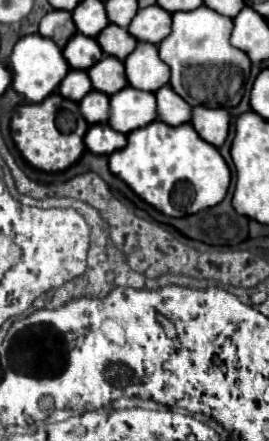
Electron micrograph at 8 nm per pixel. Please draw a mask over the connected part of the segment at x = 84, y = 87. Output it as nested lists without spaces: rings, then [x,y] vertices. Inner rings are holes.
[[[70,69],[60,83],[60,93],[64,93],[64,97],[72,97],[72,101],[80,101],[90,91],[92,91],[92,83],[88,71],[84,69]]]

